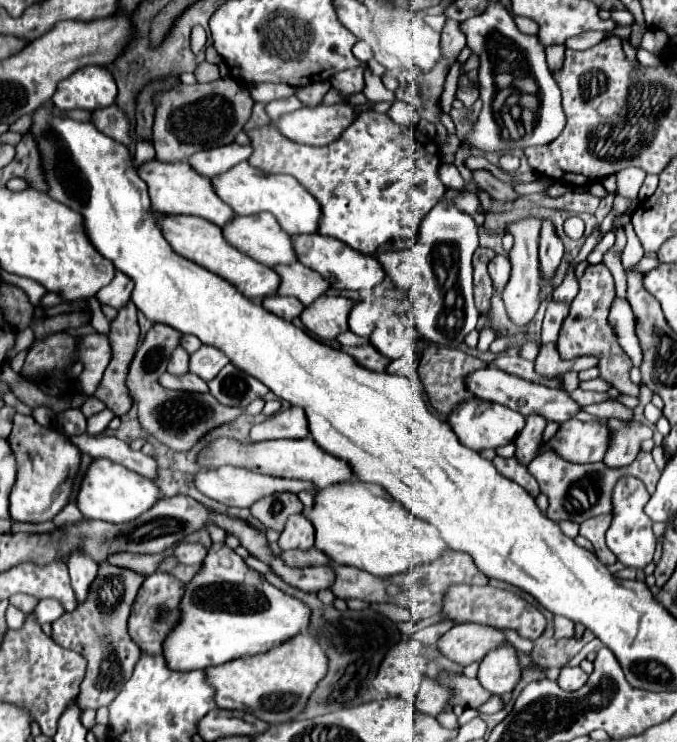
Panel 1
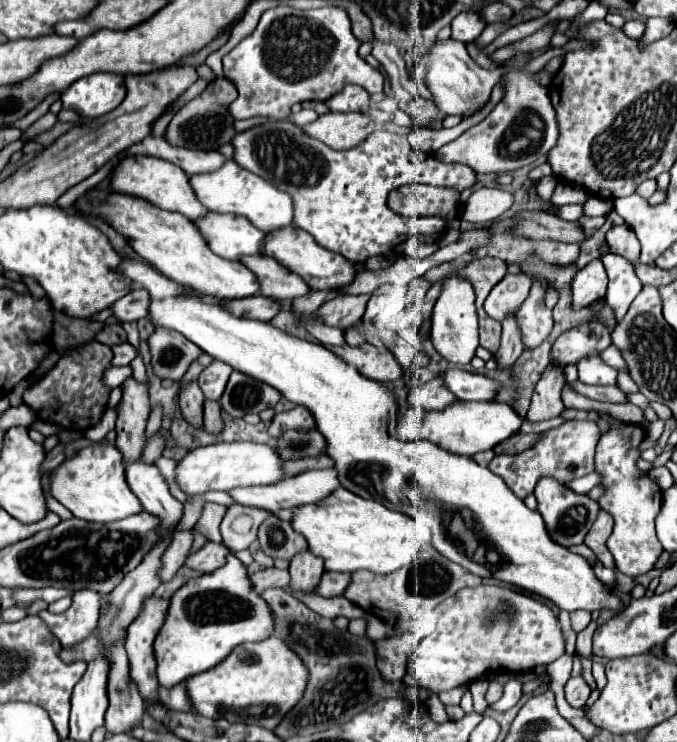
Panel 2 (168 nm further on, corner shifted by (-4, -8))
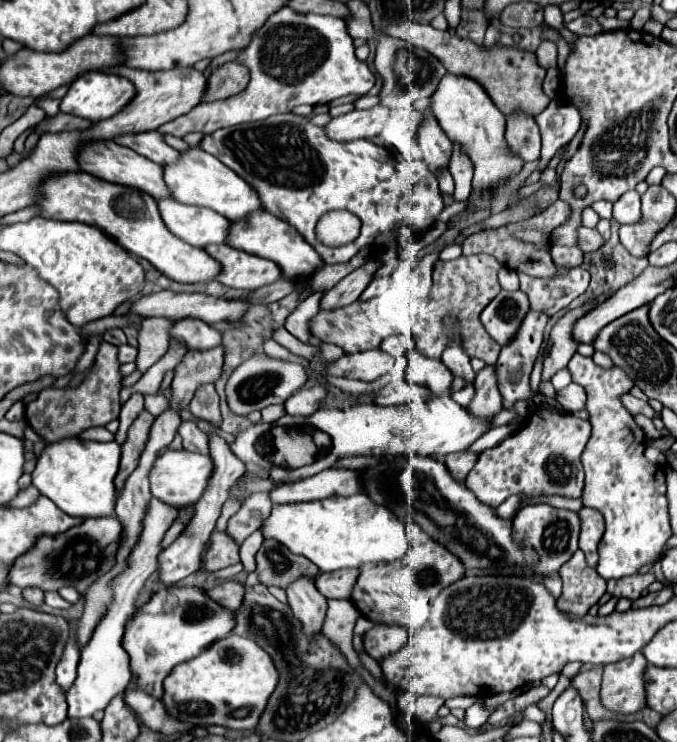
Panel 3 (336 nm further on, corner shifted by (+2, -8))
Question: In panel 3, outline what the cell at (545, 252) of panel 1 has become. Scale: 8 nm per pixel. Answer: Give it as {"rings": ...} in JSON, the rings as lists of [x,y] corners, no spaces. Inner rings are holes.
{"rings":[[[530,309],[526,313],[526,317],[522,319],[522,325],[516,331],[516,335],[512,337],[512,341],[506,343],[500,351],[500,357],[498,357],[498,385],[500,385],[502,399],[504,399],[504,409],[512,407],[512,403],[518,401],[518,399],[532,397],[532,393],[530,393],[530,373],[532,373],[532,365],[538,357],[538,349],[544,341],[546,323],[548,323],[548,317],[544,313]]]}

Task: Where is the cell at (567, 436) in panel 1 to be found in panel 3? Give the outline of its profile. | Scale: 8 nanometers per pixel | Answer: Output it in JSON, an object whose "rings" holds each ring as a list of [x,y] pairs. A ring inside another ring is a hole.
{"rings":[[[538,409],[528,417],[526,425],[518,433],[478,455],[478,461],[470,471],[468,485],[484,503],[490,505],[500,505],[514,493],[580,497],[584,487],[580,453],[584,451],[590,433],[592,425],[580,417],[570,413],[556,415],[546,409]]]}

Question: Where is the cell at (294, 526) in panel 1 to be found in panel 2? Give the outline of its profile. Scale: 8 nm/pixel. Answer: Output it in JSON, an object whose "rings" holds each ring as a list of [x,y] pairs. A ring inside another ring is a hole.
{"rings":[[[310,551],[298,553],[290,561],[290,585],[288,585],[288,589],[292,593],[314,593],[322,573],[324,573],[322,559],[314,557]]]}

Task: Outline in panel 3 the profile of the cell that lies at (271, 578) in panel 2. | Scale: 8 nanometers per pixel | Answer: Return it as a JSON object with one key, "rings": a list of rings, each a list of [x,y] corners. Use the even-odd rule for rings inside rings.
{"rings":[[[222,581],[214,589],[210,589],[208,595],[214,601],[220,601],[220,605],[226,605],[228,609],[236,611],[240,607],[242,597],[244,597],[244,585],[238,581]]]}

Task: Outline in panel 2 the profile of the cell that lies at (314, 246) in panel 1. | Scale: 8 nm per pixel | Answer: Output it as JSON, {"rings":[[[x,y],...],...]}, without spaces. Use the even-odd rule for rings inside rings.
{"rings":[[[290,225],[290,229],[278,229],[278,233],[266,235],[266,253],[268,257],[274,257],[278,263],[300,275],[310,289],[338,289],[348,285],[356,271],[350,261],[346,261],[342,255],[332,253],[324,247],[320,247],[306,231],[300,231],[296,225]]]}

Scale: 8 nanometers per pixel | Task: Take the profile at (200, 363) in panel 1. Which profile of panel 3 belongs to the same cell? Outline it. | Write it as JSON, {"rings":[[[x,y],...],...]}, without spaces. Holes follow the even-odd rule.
{"rings":[[[214,383],[200,385],[190,401],[190,413],[196,419],[210,419],[212,423],[220,423],[220,409],[218,409],[218,393]]]}

